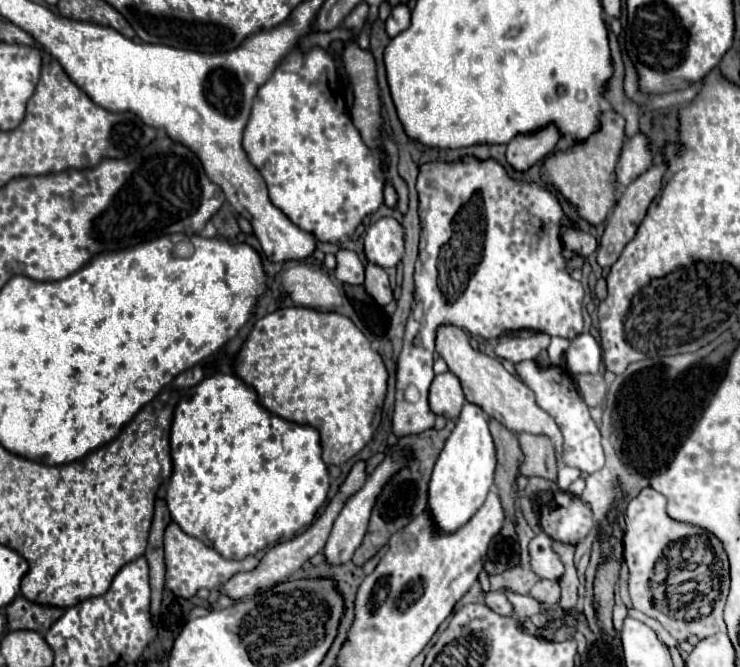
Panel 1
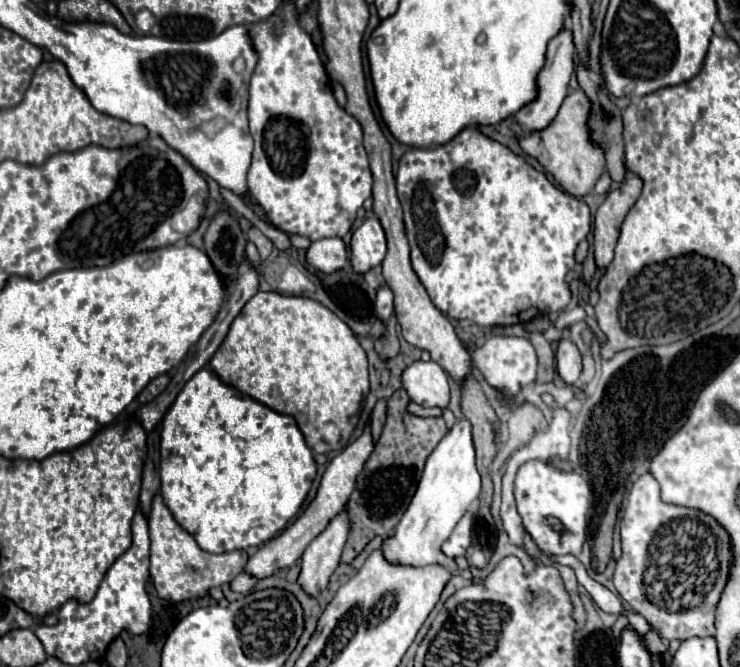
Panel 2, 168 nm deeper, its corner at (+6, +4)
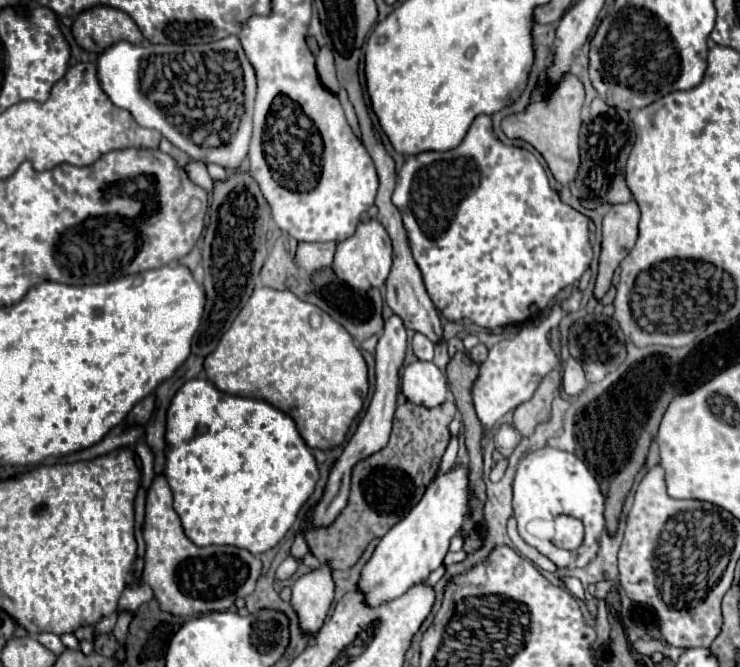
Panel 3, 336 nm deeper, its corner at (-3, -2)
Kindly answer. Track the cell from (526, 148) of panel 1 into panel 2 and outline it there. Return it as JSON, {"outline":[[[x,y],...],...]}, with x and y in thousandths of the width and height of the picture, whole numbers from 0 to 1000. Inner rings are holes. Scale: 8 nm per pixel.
{"outline":[[[762,40],[759,49],[754,49],[751,55],[743,58],[741,70],[738,70],[738,91],[735,91],[735,100],[730,103],[727,115],[724,115],[724,148],[716,151],[716,157],[708,157],[700,169],[697,169],[697,178],[703,187],[714,190],[714,196],[727,196],[727,193],[735,193],[743,187],[743,181],[751,175],[762,145],[768,142],[768,121],[770,121],[770,112],[776,109],[778,103],[778,94],[776,94],[776,61],[773,61],[773,43]]]}

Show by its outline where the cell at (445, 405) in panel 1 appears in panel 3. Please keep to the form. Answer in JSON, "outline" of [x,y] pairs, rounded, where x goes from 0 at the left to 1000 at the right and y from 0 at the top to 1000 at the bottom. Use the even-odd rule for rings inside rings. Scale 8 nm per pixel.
{"outline":[[[561,541],[545,553],[542,583],[553,601],[580,613],[593,610],[607,589],[604,562],[577,541]]]}

